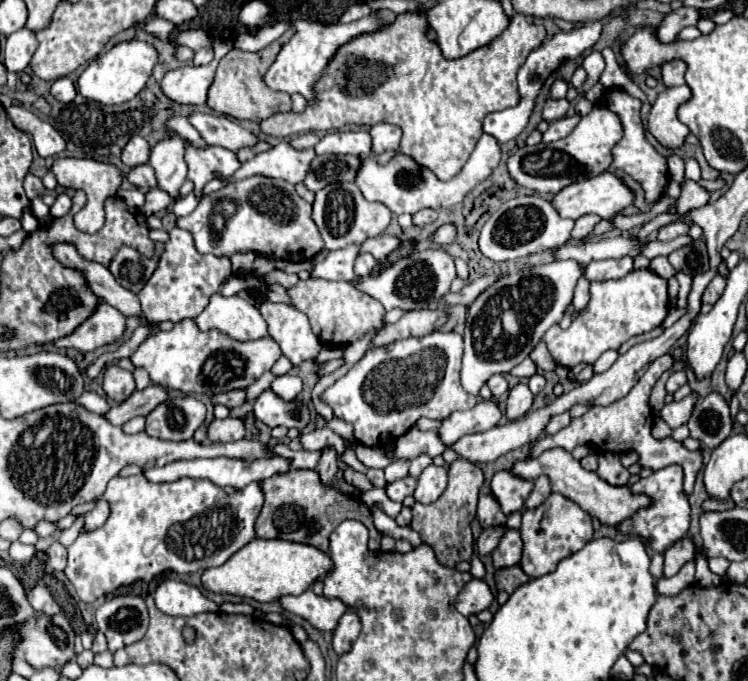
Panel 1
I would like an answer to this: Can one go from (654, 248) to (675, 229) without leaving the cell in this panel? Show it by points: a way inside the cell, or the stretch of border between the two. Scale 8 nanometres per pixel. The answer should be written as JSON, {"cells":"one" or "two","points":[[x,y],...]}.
{"cells":"two","points":[[657,239],[662,242],[669,242],[675,240],[680,236],[688,235]]}

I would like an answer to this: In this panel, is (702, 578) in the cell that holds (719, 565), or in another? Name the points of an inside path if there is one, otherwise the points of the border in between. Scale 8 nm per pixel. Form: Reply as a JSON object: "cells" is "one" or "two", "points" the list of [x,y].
{"cells":"two","points":[[707,558],[708,568],[710,568],[710,570],[714,572],[714,574],[723,576],[725,578]]}

